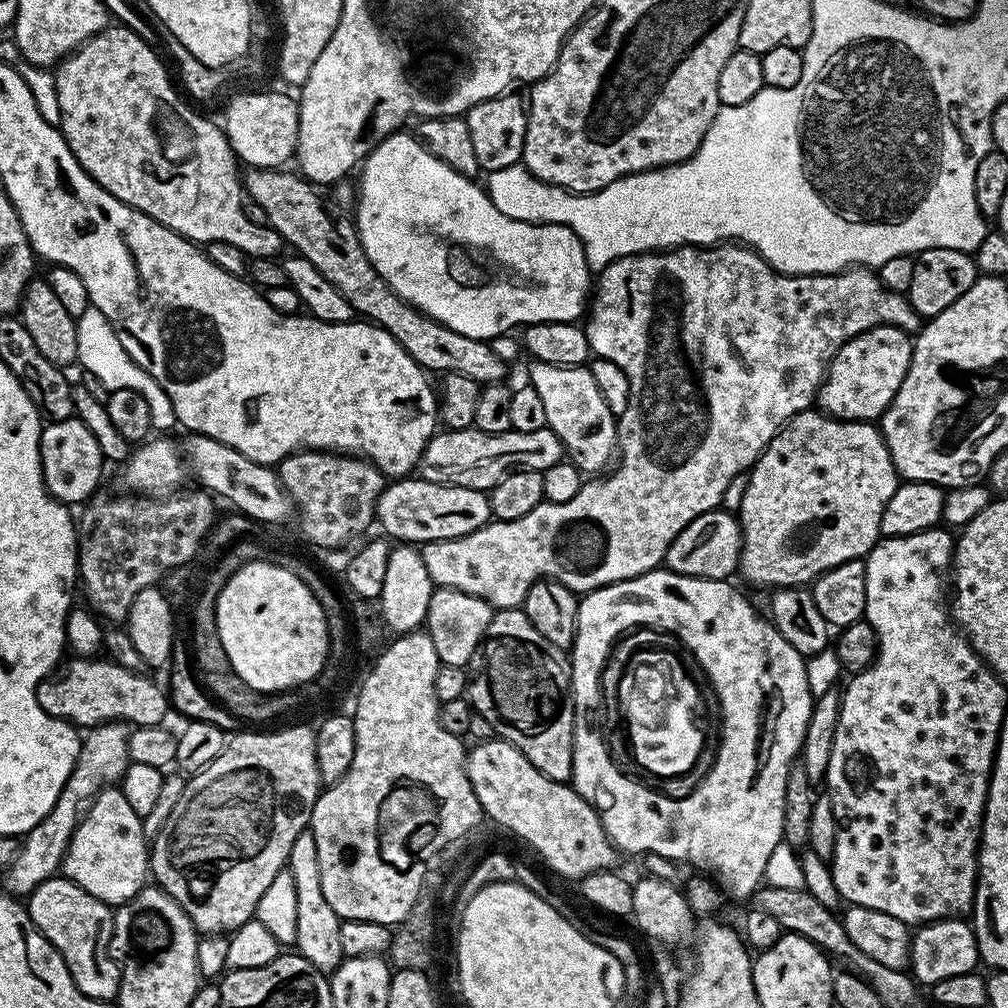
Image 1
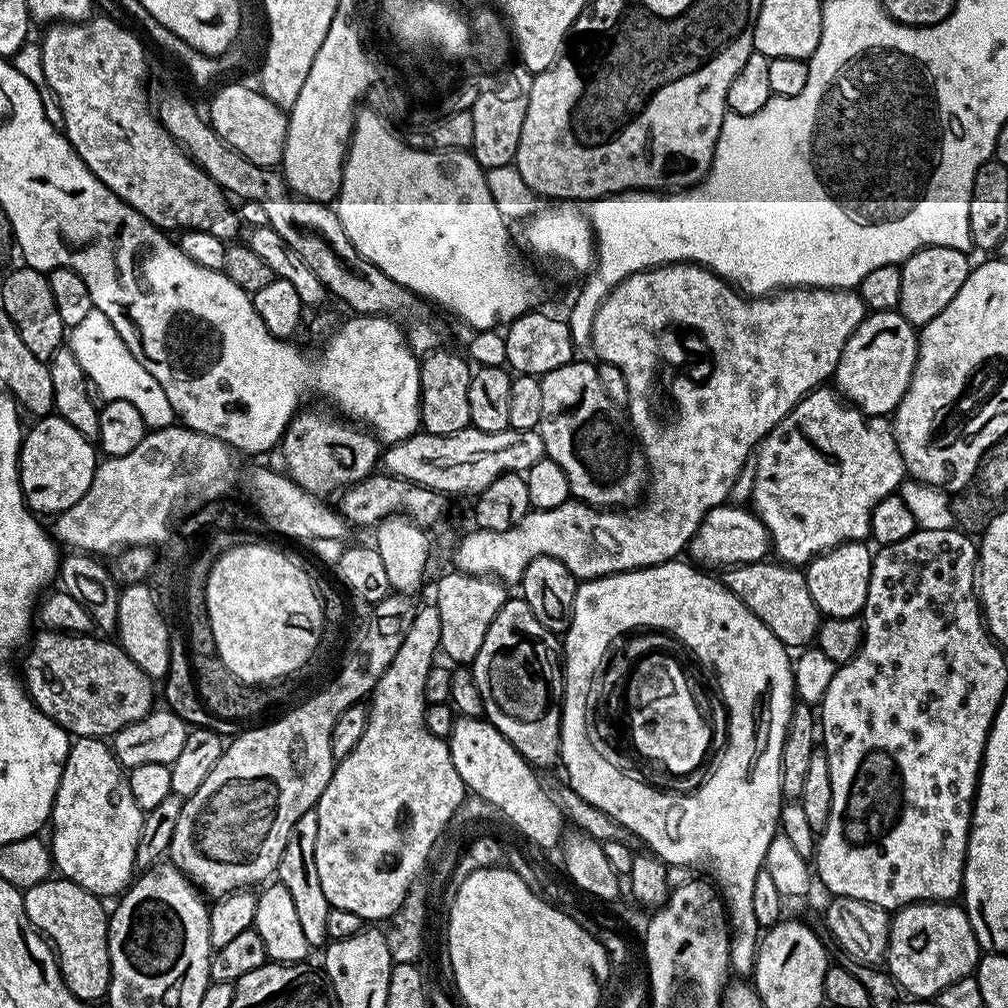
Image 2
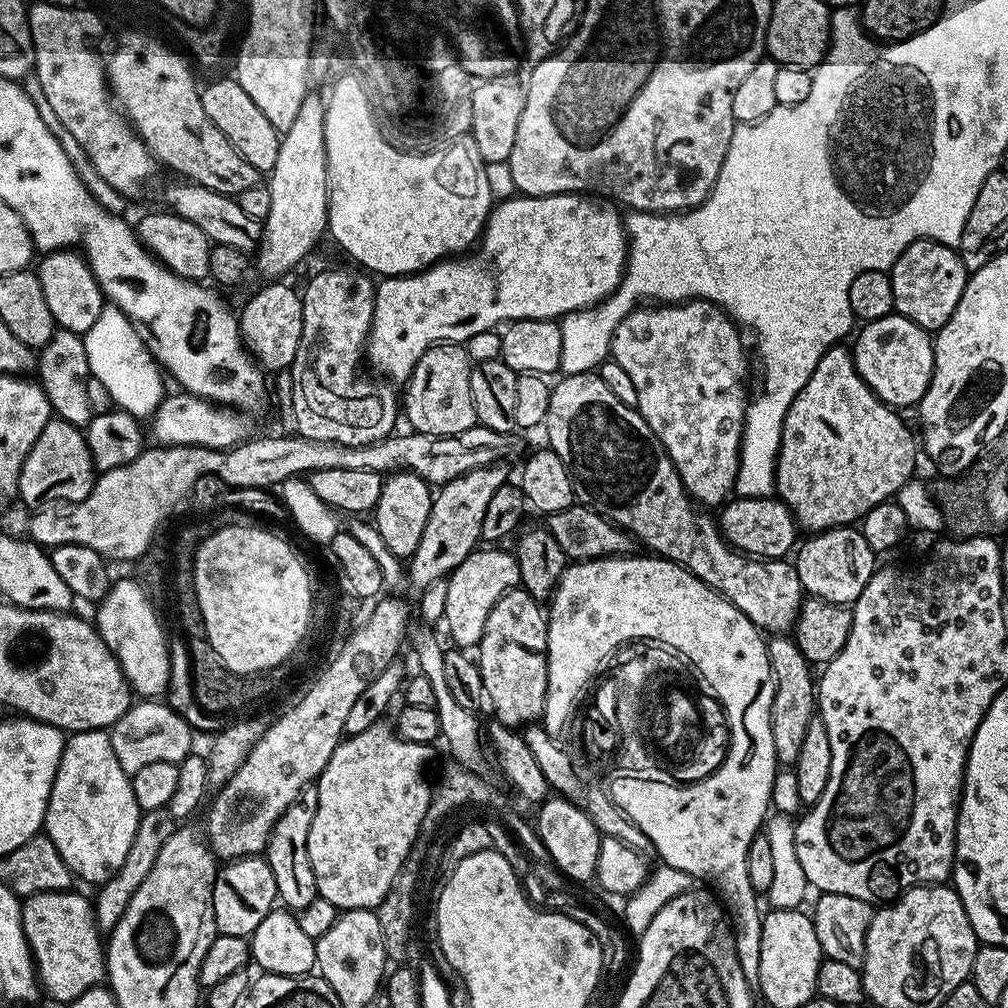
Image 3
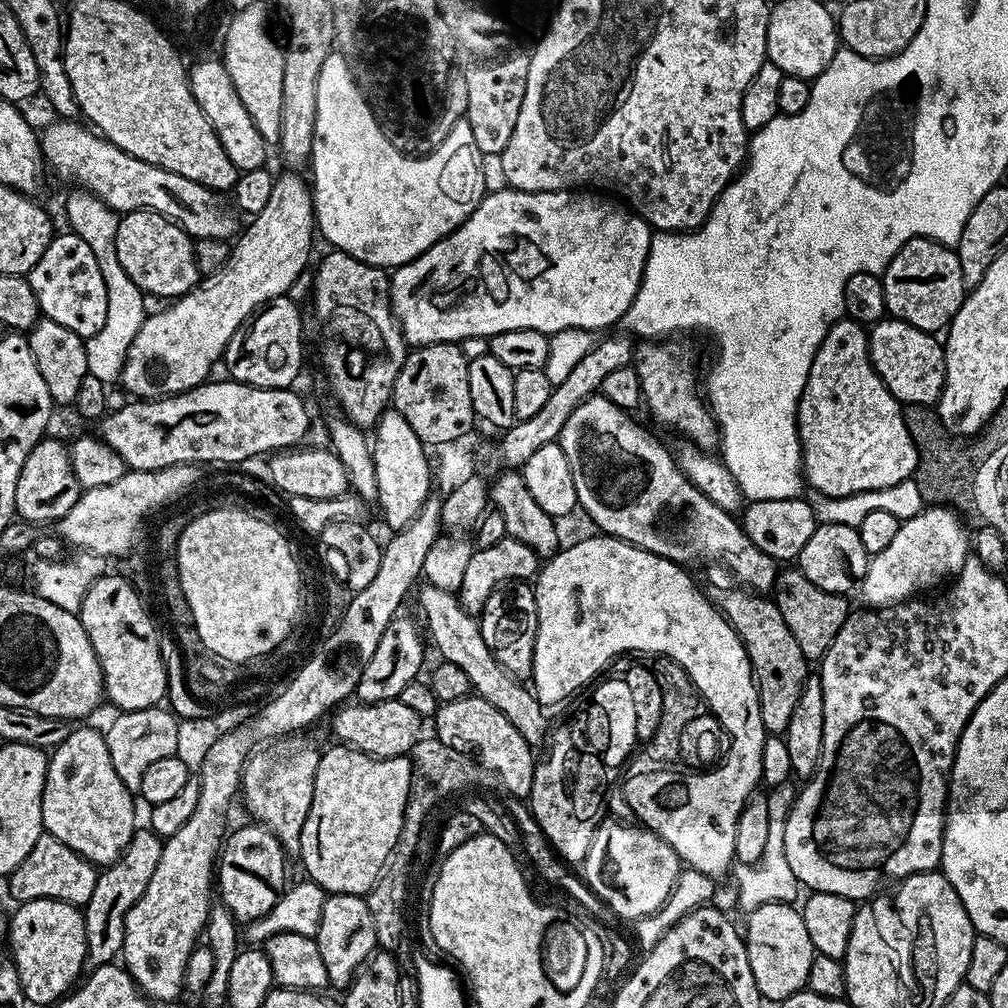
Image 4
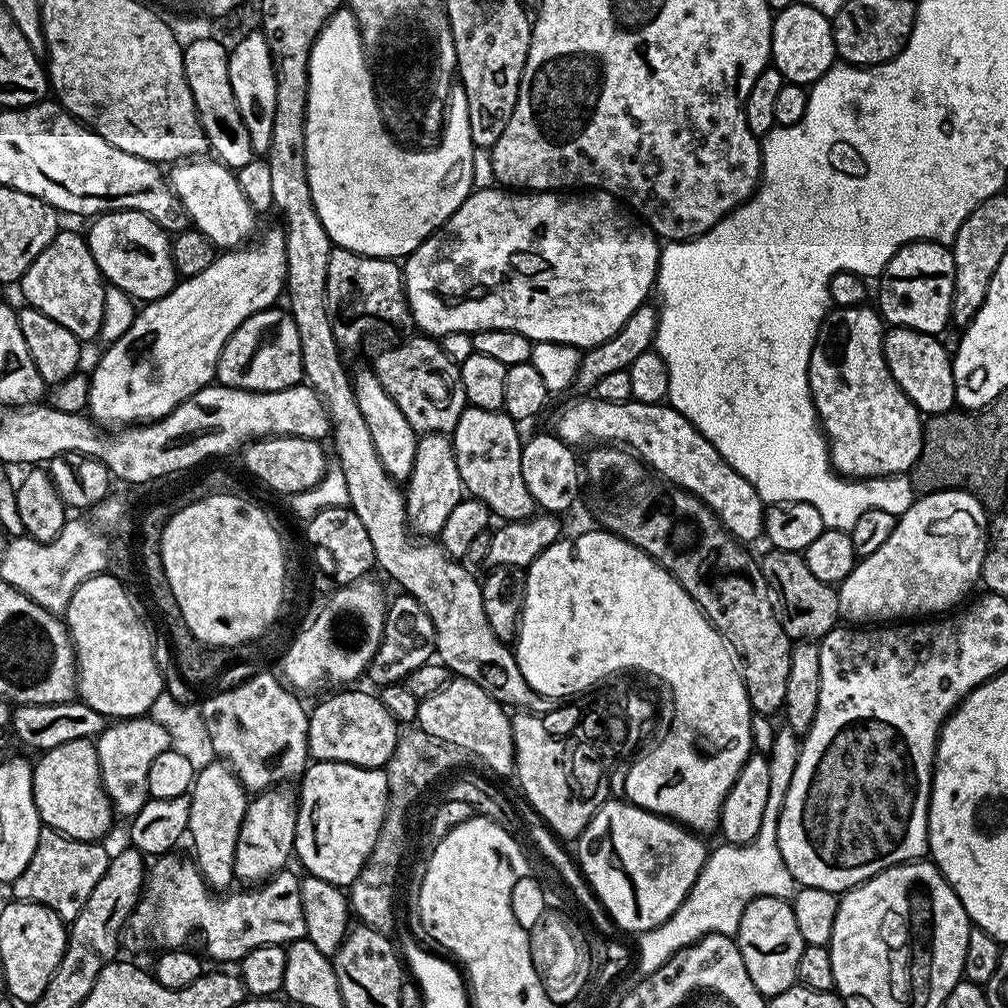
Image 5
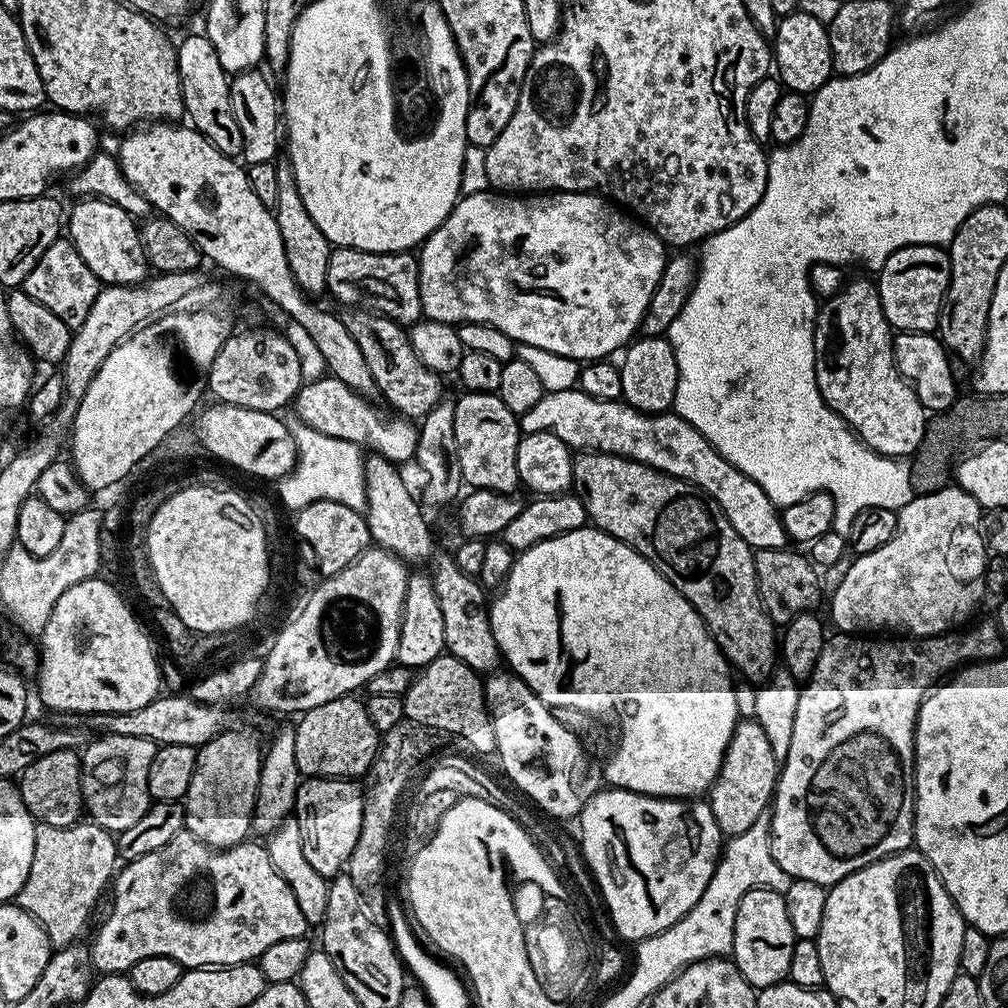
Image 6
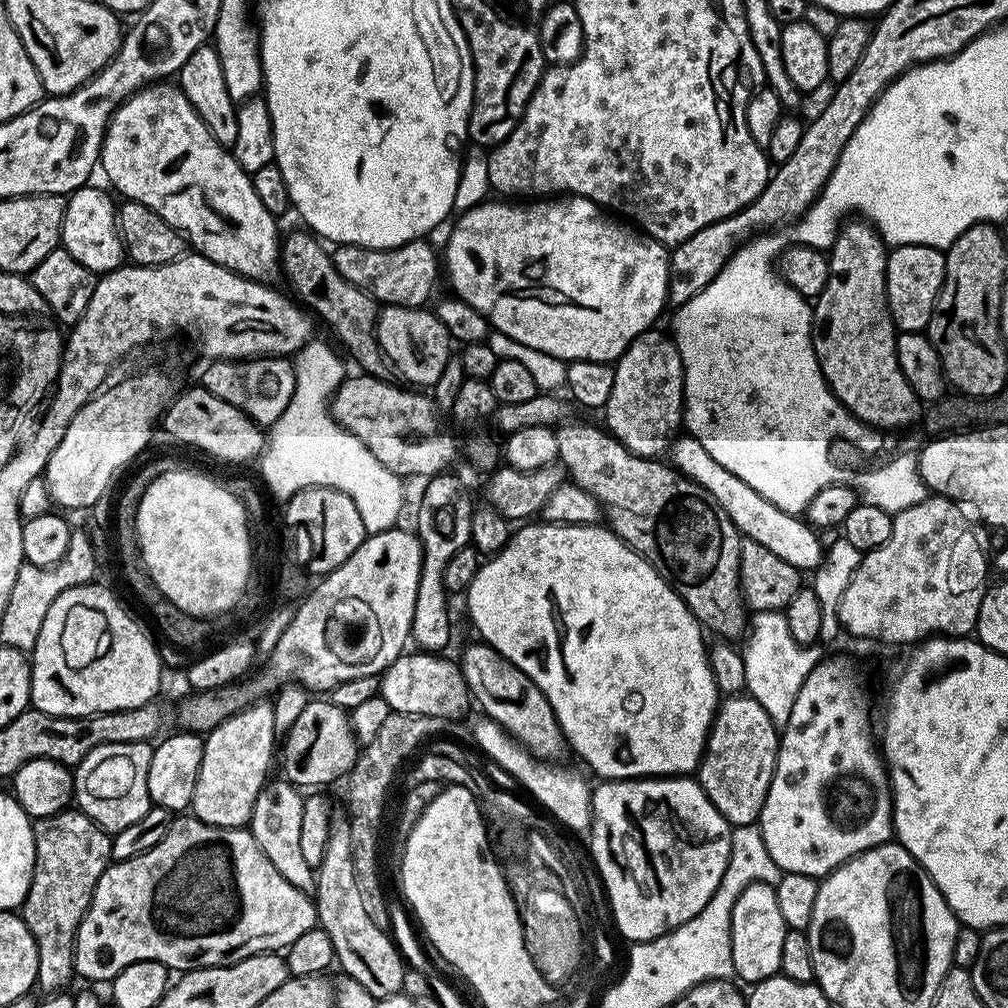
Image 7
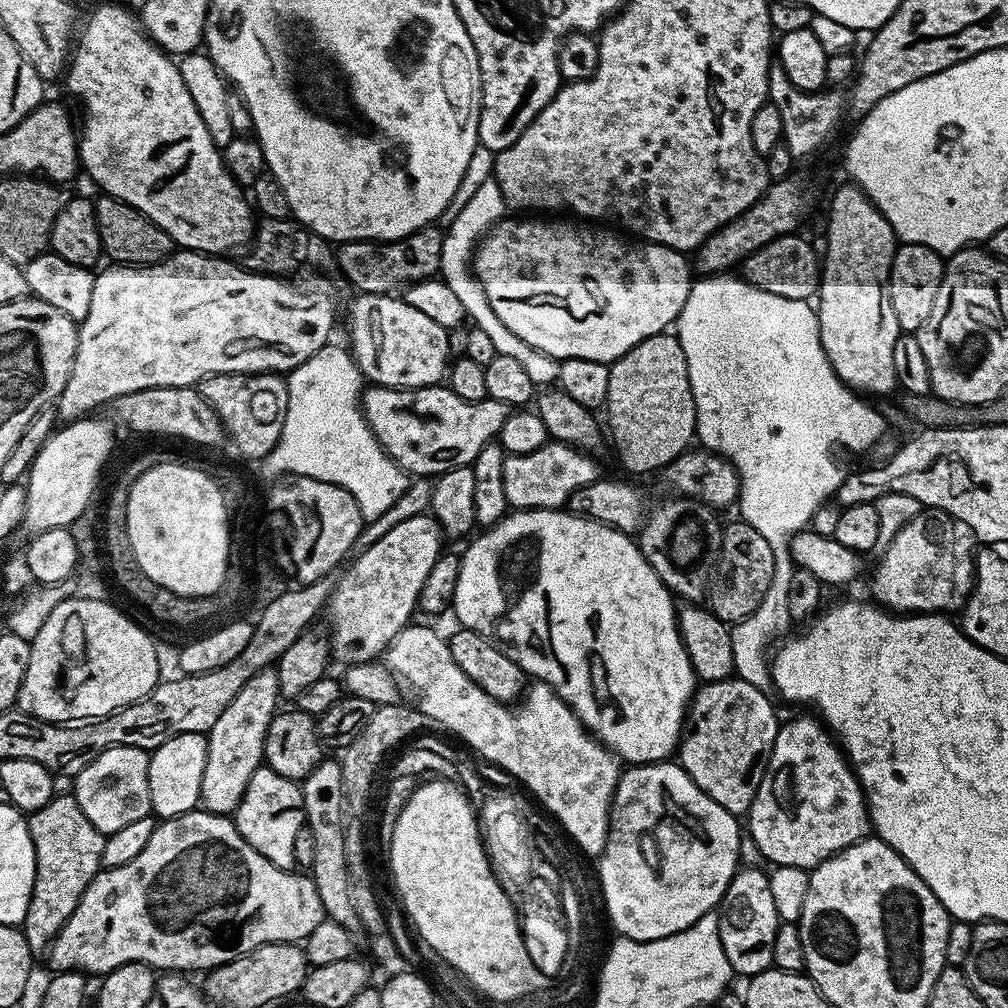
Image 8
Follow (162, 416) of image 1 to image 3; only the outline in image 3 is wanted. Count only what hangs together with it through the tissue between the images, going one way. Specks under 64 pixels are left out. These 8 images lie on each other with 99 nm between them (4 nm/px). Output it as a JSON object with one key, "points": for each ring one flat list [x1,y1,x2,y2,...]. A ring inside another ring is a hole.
{"points":[[105,306,102,314,98,314,98,322,94,322,94,326,90,326,90,330,83,333,83,338,86,358,92,371,91,379,95,383,97,380,108,391,109,398,116,403,113,405,119,411,129,412,137,418,151,417,156,407,164,401,165,377,160,365,148,353,142,338,138,338,130,318,126,318,120,308]]}

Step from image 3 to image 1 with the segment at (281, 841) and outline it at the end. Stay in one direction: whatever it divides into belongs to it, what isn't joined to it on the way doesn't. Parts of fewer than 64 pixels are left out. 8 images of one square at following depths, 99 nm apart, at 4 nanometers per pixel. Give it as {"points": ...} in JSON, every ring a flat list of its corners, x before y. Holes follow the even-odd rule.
{"points":[[305,830,298,834,298,838,294,838,286,868,294,878,294,890,298,894,295,951,304,956,306,962,310,962,318,971,331,974,346,959,339,933,341,919,334,914,334,910,330,910,330,902,326,902,326,894,322,894,322,874,318,874,318,845,314,842,312,831]]}

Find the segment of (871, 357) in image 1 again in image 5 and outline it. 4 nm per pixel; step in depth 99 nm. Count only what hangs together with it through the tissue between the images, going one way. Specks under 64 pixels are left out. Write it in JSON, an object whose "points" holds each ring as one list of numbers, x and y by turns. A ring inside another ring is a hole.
{"points":[[889,327,884,334,884,357,886,366,898,382,898,386,910,397,924,414,951,412,956,404,954,374,949,349,939,344,930,332,919,332,909,328]]}

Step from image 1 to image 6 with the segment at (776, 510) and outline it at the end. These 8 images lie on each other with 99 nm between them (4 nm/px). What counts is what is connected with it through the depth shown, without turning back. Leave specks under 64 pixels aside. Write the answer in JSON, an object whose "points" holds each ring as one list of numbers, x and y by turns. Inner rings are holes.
{"points":[[849,279,837,296,819,305,816,314,814,354,820,397,873,452,911,457,924,437,926,409,900,376,892,357,893,329,882,310,875,283]]}

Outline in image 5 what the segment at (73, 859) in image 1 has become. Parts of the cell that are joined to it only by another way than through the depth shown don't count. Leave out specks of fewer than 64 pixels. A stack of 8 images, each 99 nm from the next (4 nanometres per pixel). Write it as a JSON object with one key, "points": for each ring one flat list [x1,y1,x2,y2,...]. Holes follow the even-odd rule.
{"points":[[91,739,65,742,39,758,32,770,32,789,41,825,75,840,103,841,112,828,114,813,100,784,95,743]]}

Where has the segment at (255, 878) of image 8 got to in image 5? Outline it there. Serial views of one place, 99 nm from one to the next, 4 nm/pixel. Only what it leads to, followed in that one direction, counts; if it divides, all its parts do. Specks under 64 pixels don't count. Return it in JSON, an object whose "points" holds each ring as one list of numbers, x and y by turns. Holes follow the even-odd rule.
{"points":[[165,854,151,861,146,872,144,890,136,909,132,911,130,936,136,940,145,940,148,944,157,944,160,950,183,949,187,940,197,932,204,939,204,948,216,960,234,960,240,962,244,956,259,947,271,944,287,946,293,940,306,938,306,918,302,912,301,877,292,870,276,873,270,880,259,886,249,887,249,892,236,892,225,895,223,899,208,887,204,876,191,859,183,860,177,854]]}

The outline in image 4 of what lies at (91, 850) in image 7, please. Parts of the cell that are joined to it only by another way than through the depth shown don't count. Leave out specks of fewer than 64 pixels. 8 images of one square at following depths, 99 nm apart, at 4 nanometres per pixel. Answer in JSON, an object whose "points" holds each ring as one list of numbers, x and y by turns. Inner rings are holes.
{"points":[[41,834,38,842,34,842,34,850,30,850,30,854,26,854,26,858,22,858,19,866,6,877,6,884,9,894,16,902,50,898,83,906,90,902,90,894,94,894,97,875,97,865,91,864,77,852,70,850,66,842,58,842,58,838]]}

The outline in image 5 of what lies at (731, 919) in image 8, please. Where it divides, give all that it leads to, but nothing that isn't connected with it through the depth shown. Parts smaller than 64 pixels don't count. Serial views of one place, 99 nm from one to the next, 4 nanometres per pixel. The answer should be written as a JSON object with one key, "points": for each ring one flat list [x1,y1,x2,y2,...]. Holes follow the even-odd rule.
{"points":[[769,896,754,898,754,902,750,902,742,914,742,922,734,939,740,947,742,962,746,962,746,974,750,974,750,982,754,982,765,998,782,994,797,983,798,958,802,958,805,942,789,901]]}

